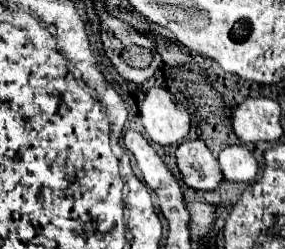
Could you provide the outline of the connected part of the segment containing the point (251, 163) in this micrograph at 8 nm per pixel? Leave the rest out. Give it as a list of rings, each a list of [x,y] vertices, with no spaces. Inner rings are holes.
[[[234,145],[234,147],[226,147],[224,151],[220,151],[218,155],[218,163],[222,167],[224,179],[226,181],[254,181],[258,175],[258,161],[254,157],[254,153],[246,147]]]

